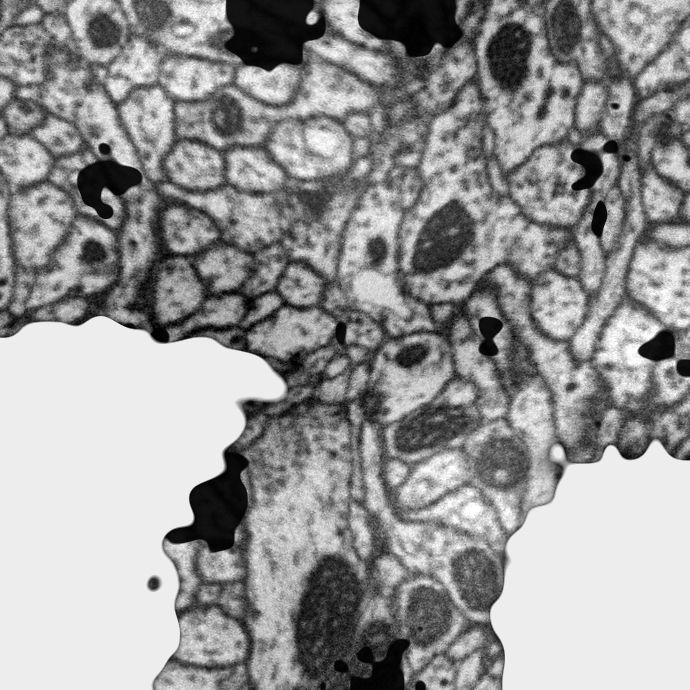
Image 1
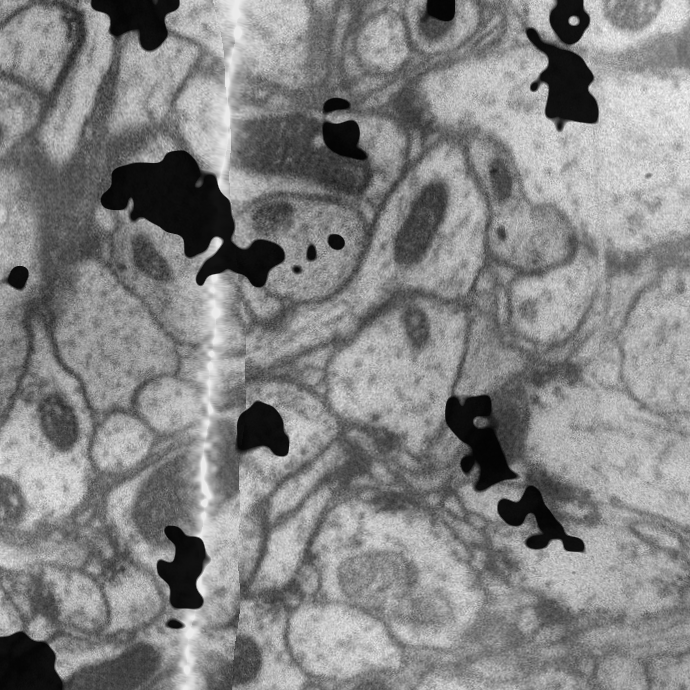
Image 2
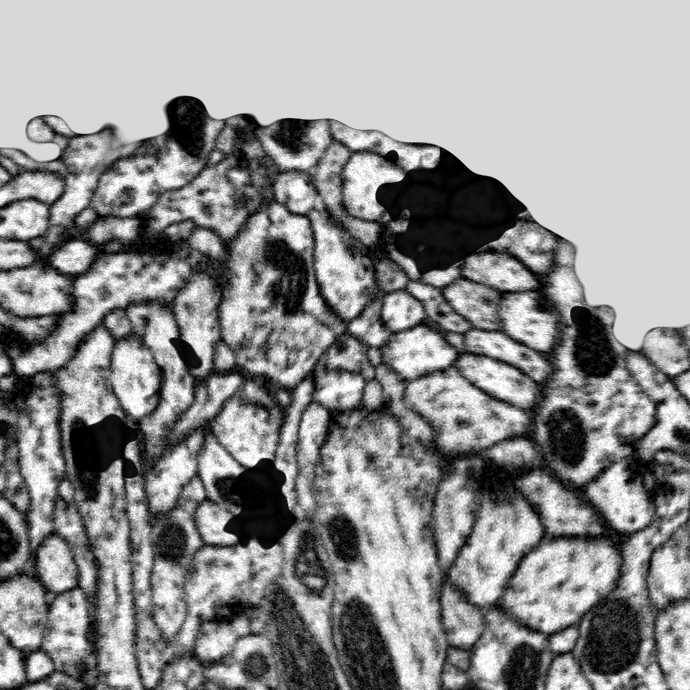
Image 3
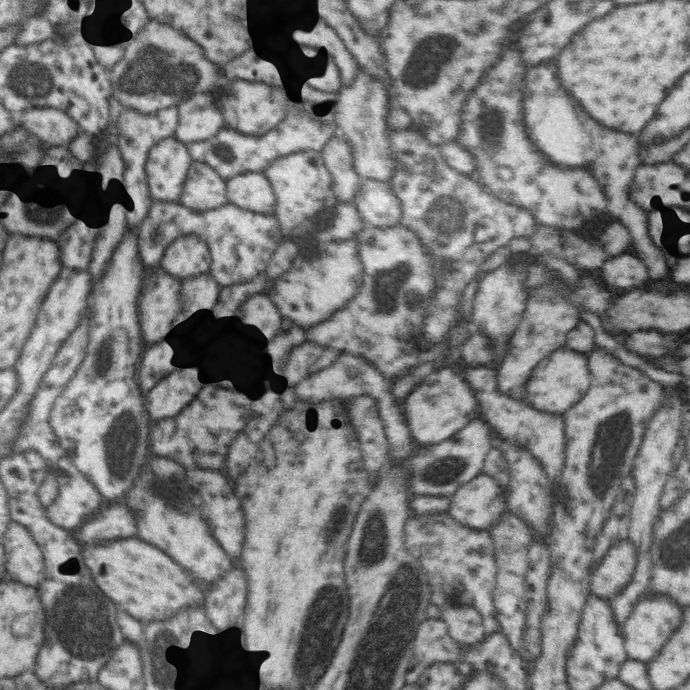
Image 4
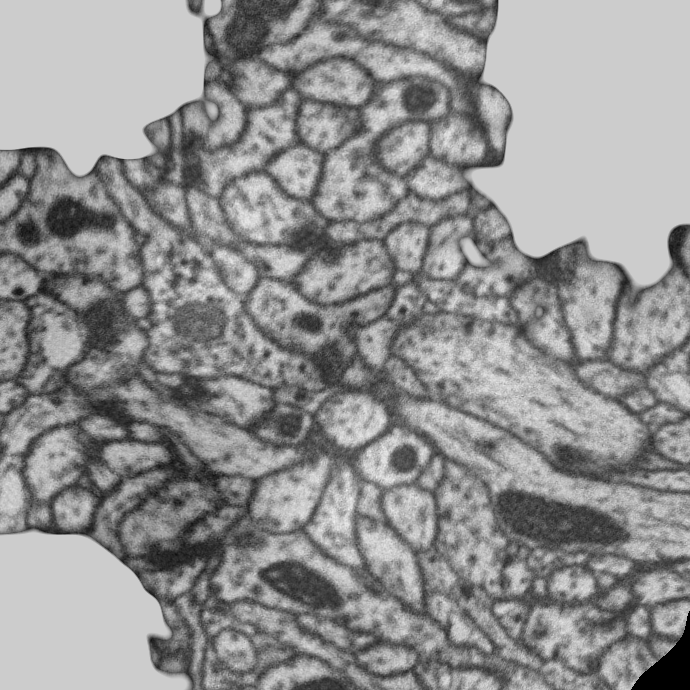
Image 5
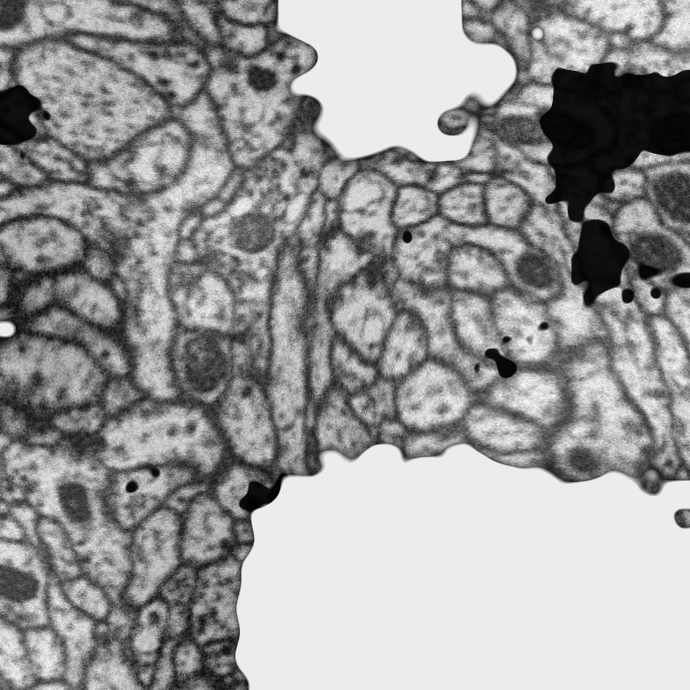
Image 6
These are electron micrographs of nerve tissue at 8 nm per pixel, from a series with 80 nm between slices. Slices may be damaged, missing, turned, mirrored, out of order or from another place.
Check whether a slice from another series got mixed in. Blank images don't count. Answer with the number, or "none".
2

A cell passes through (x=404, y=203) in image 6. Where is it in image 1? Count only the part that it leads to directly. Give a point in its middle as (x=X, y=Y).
(x=254, y=171)

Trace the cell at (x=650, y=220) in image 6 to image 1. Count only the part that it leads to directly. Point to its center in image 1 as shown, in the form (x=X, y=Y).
(x=22, y=160)

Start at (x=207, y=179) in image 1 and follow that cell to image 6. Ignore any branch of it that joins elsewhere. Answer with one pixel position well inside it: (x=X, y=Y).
(x=462, y=205)

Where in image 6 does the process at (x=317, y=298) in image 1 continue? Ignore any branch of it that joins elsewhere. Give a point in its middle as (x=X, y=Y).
(x=405, y=346)

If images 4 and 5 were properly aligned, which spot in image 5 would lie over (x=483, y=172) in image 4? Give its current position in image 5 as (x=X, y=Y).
(x=140, y=318)

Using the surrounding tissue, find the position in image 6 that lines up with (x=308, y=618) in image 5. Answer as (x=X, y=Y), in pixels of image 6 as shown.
(x=58, y=531)

